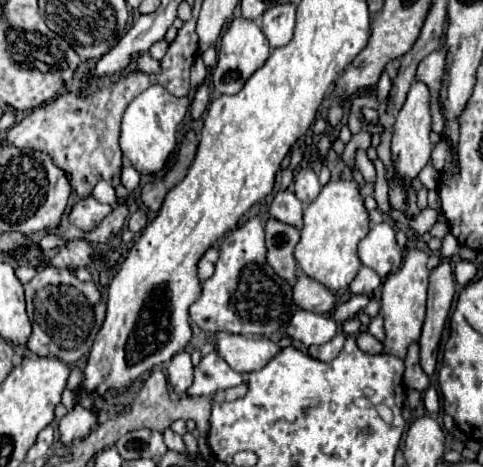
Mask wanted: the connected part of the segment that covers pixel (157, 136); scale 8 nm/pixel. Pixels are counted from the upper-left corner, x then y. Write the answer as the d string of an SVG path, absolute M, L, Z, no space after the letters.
M155 84L149 86L147 90L143 90L125 110L123 114L123 122L121 122L121 150L123 156L127 156L131 160L131 164L141 172L141 174L157 174L167 158L171 156L171 152L177 146L177 138L175 138L175 130L177 124L183 120L185 112L189 108L189 98L177 98L171 96L163 86Z

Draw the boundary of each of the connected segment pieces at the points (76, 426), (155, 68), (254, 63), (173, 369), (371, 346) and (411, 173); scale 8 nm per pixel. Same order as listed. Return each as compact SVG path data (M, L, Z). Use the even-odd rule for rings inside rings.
M75 406L59 422L61 442L71 444L71 440L75 440L79 436L87 436L87 432L91 432L91 428L95 428L95 424L97 424L97 416L93 412L85 410L81 406Z
M141 52L141 54L135 58L135 64L137 64L139 70L143 70L143 72L147 72L147 74L159 72L159 62L153 60L147 52Z
M233 18L233 22L229 24L229 28L225 30L225 34L221 38L219 56L217 56L219 60L217 60L217 66L213 70L215 94L235 94L235 92L239 92L239 88L243 88L243 84L247 82L247 76L251 76L251 72L261 68L269 54L271 54L271 46L269 46L265 34L261 32L261 28L253 20Z
M179 352L173 356L167 368L167 376L177 394L187 392L187 388L193 384L193 362L189 352Z
M369 332L357 334L355 342L357 342L357 346L359 346L365 354L381 354L381 352L383 352L383 344L377 342Z
M415 80L411 84L411 90L407 94L407 100L405 100L401 112L397 114L393 142L391 142L391 152L395 156L395 168L399 168L399 172L403 172L403 176L407 176L407 178L417 178L417 174L423 170L423 166L429 164L429 160L431 160L433 144L429 140L429 134L431 134L429 98L431 98L431 94L429 94L427 84Z

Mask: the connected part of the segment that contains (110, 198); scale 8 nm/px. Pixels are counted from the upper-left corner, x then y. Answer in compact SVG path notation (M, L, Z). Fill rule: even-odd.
M105 180L97 182L97 186L93 188L91 196L93 196L95 200L99 200L99 202L105 202L105 204L111 204L111 206L115 206L115 204L117 204L115 190L113 190L113 186L111 186L109 182L105 182Z

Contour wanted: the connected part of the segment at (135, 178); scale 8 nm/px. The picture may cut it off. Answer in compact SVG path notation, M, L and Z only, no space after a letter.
M125 166L125 168L123 168L123 172L121 172L121 184L123 184L129 192L133 192L133 190L139 188L139 180L141 180L141 176L139 176L139 172L137 172L133 166Z

